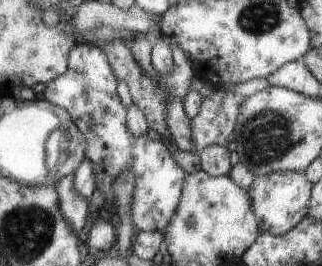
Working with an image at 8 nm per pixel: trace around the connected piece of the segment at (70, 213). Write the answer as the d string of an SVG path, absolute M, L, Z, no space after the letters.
M69 172L55 182L60 210L64 220L76 235L84 226L88 200L73 189L73 174Z

